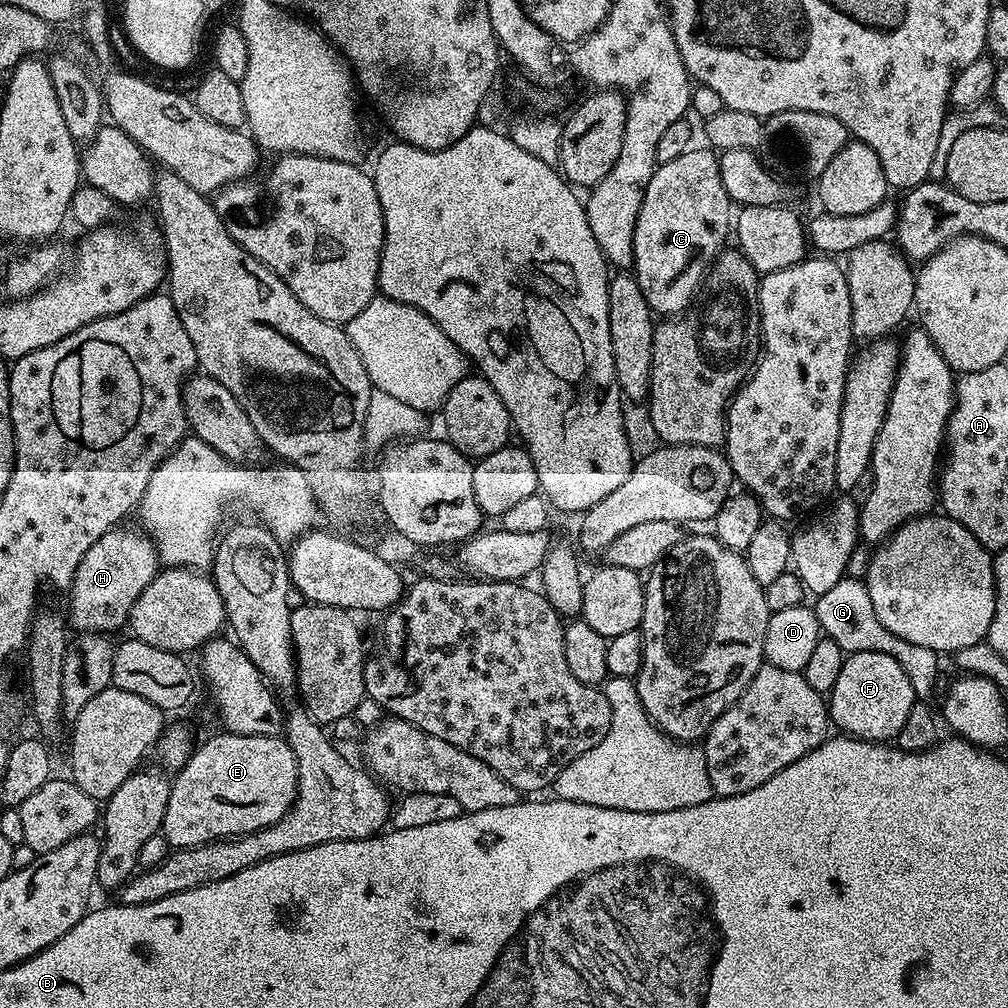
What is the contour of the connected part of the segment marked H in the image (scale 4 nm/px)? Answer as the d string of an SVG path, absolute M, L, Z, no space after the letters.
M117 526L102 534L90 550L86 550L86 558L78 562L78 570L72 579L72 587L67 589L68 616L72 619L71 627L77 633L102 632L116 634L128 622L130 610L134 610L134 602L138 602L138 594L150 586L150 582L161 571L160 556L156 552L156 544L152 537L143 531L135 532L132 528Z

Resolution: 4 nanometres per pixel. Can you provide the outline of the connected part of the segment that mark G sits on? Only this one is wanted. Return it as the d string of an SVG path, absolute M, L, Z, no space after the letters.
M845 576L836 583L833 588L820 594L815 599L813 612L818 618L819 626L823 635L834 642L847 655L854 653L886 653L894 657L898 666L902 667L910 680L917 701L928 702L933 698L938 682L940 670L939 653L930 650L929 647L915 645L898 638L890 630L886 630L878 616L874 613L873 602L870 600L869 590L863 579Z

